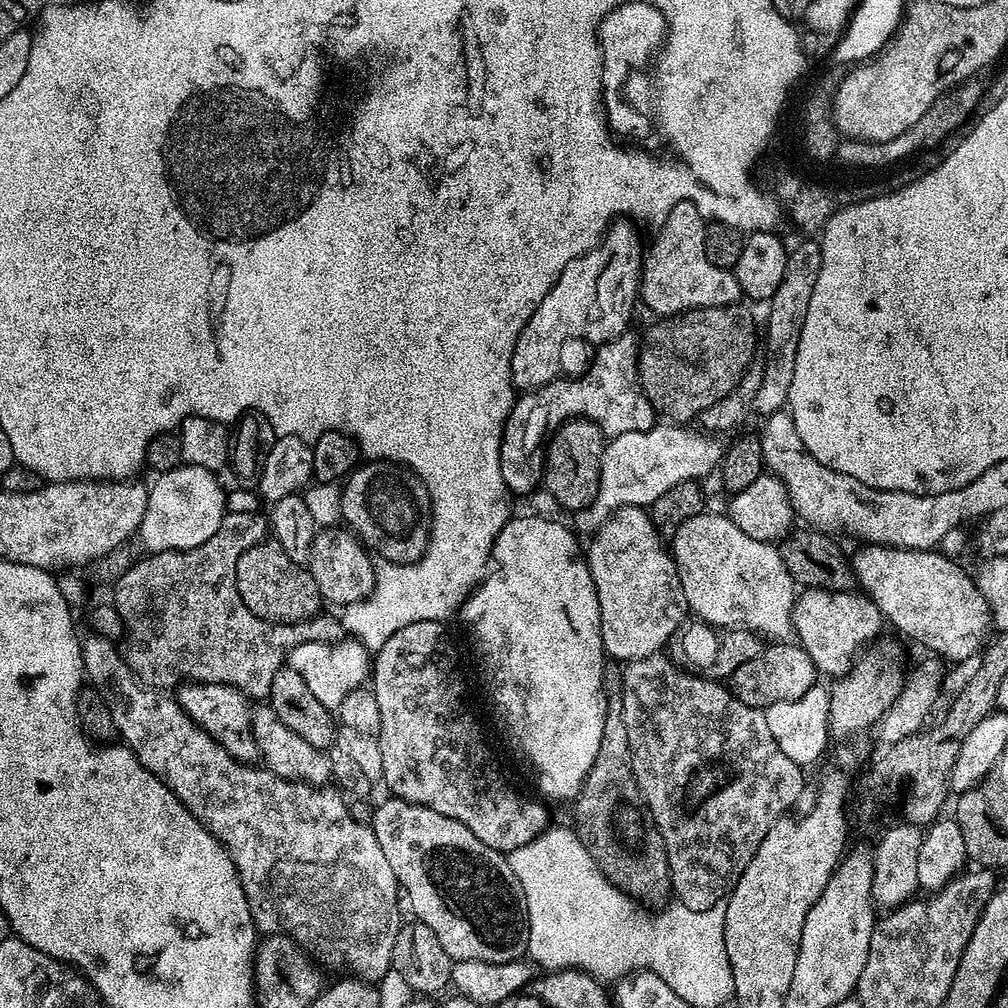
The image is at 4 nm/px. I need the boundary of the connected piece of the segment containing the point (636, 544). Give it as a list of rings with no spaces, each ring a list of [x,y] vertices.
[[[632,505],[619,508],[617,512],[612,513],[608,521],[596,529],[589,539],[592,541],[589,542],[588,548],[586,544],[586,563],[592,575],[594,590],[598,594],[602,642],[605,653],[613,661],[627,662],[657,655],[663,649],[660,647],[672,635],[675,637],[684,624],[682,622],[684,612],[686,616],[686,605],[680,571],[676,568],[676,562],[665,541],[663,544],[660,539],[661,533],[652,521],[651,515],[643,507]]]

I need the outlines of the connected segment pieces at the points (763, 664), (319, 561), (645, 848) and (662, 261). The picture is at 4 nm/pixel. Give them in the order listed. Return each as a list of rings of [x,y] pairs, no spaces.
[[[772,642],[761,647],[756,657],[732,671],[730,691],[738,698],[738,702],[763,710],[774,702],[790,702],[794,698],[800,698],[806,690],[814,687],[816,679],[818,673],[814,662],[799,643]]]
[[[344,526],[320,528],[317,531],[310,546],[306,567],[311,572],[321,597],[327,603],[329,600],[332,604],[340,604],[339,606],[357,604],[359,600],[368,599],[376,581],[376,569],[369,549]]]
[[[605,663],[604,690],[608,698],[608,709],[606,710],[606,722],[602,726],[602,742],[598,742],[598,758],[594,758],[594,766],[590,766],[584,784],[580,788],[580,795],[574,801],[574,807],[576,807],[574,827],[582,846],[586,846],[590,858],[594,858],[594,862],[601,868],[604,877],[611,884],[615,884],[624,892],[625,896],[632,897],[641,905],[656,904],[652,906],[660,906],[669,899],[667,896],[670,896],[666,846],[662,842],[662,834],[658,830],[650,810],[644,805],[644,799],[638,790],[638,782],[632,773],[630,738],[626,735],[624,707],[622,706],[622,672],[615,663]]]
[[[683,200],[674,206],[659,225],[652,249],[647,249],[640,270],[639,299],[653,312],[653,317],[676,316],[695,308],[735,304],[742,293],[735,271],[719,268],[707,258],[704,215],[690,202]]]

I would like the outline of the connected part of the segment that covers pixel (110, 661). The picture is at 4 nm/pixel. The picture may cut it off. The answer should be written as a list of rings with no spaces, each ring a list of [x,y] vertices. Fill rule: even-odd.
[[[99,634],[91,635],[92,636],[88,637],[85,635],[80,645],[80,653],[84,659],[84,676],[86,677],[87,683],[91,685],[91,687],[96,688],[98,694],[102,694],[106,706],[110,706],[110,714],[112,715],[112,721],[116,727],[119,739],[135,754],[140,765],[146,770],[150,770],[150,774],[154,774],[159,778],[162,783],[183,802],[186,806],[186,810],[190,810],[190,814],[194,814],[196,820],[203,822],[207,828],[220,839],[221,844],[223,844],[224,848],[230,854],[230,858],[238,870],[238,878],[240,879],[242,890],[246,896],[246,902],[250,908],[252,921],[256,924],[257,929],[259,929],[261,933],[268,932],[264,934],[285,932],[285,934],[289,936],[285,937],[287,937],[289,941],[295,942],[301,949],[307,950],[309,953],[316,952],[317,957],[315,956],[315,959],[317,961],[344,960],[345,966],[352,971],[349,973],[351,973],[353,977],[369,982],[379,982],[383,980],[384,975],[386,975],[392,967],[391,950],[394,946],[395,935],[398,934],[401,928],[402,918],[400,918],[400,908],[396,905],[398,885],[394,878],[394,870],[390,870],[390,862],[386,862],[386,854],[382,854],[382,846],[378,846],[371,827],[369,827],[365,821],[363,824],[362,821],[355,820],[355,818],[348,813],[348,808],[344,805],[345,797],[341,795],[335,787],[299,784],[296,780],[287,780],[281,776],[276,776],[263,766],[252,768],[256,766],[248,762],[235,760],[219,742],[214,738],[210,738],[181,710],[179,703],[177,703],[173,697],[171,700],[168,694],[161,694],[157,689],[144,684],[141,680],[137,680],[136,675],[126,666],[121,649],[117,647],[113,641],[105,640],[104,637]]]

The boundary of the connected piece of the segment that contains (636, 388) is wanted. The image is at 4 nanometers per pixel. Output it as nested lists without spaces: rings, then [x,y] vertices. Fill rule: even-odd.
[[[632,334],[619,336],[616,340],[599,345],[595,352],[596,357],[581,380],[557,378],[551,384],[527,393],[513,404],[504,423],[500,447],[502,482],[509,493],[517,492],[524,496],[536,487],[541,487],[546,437],[553,426],[565,420],[592,420],[601,432],[612,436],[656,427],[658,413],[640,389],[640,375],[636,372],[636,361],[640,358],[637,337],[632,337]]]

